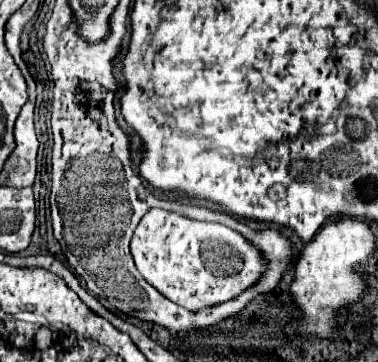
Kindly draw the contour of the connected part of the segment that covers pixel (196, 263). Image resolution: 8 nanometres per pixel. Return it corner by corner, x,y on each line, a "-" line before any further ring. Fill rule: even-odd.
161,211
145,213
133,231
131,255
139,273
173,303
197,311
237,297
263,273
263,255
239,233
219,223
203,223

